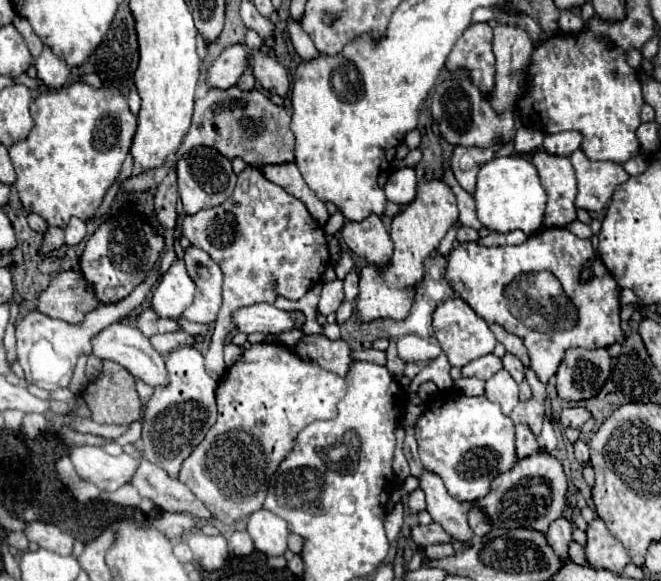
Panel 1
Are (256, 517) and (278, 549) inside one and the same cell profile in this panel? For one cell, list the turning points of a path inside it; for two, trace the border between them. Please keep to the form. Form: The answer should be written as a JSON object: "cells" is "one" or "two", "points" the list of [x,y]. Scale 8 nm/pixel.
{"cells":"one","points":[[279,544]]}

